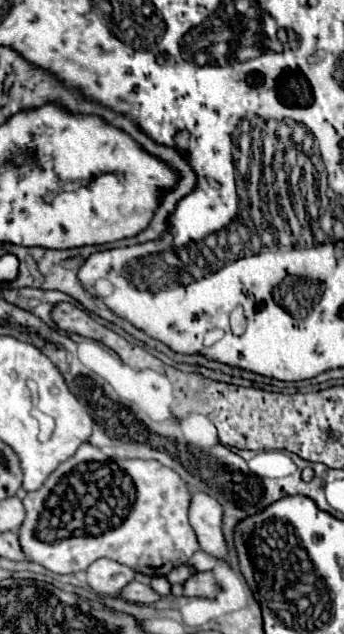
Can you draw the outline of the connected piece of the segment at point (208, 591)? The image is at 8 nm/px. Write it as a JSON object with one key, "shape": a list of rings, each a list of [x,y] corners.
{"shape":[[[193,573],[183,583],[183,595],[187,597],[215,597],[219,591],[219,585],[213,579],[213,573]]]}

